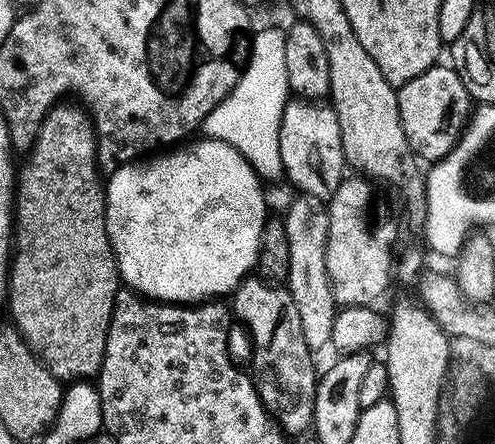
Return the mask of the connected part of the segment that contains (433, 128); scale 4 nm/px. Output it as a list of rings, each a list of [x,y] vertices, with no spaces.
[[[437,63],[422,75],[408,80],[397,88],[399,119],[402,121],[403,133],[406,135],[409,150],[433,163],[445,156],[456,144],[460,127],[446,123],[448,119],[465,120],[472,107],[472,98],[453,66]]]

